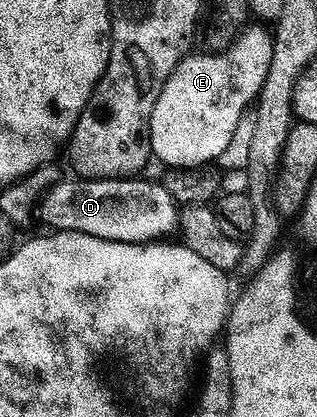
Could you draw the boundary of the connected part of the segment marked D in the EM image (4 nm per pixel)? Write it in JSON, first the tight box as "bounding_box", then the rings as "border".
{"bounding_box":[43,176,179,244],"border":[[[141,176],[99,180],[65,178],[46,191],[43,218],[65,234],[130,244],[156,241],[176,229],[179,208],[160,181],[143,179]]]}

